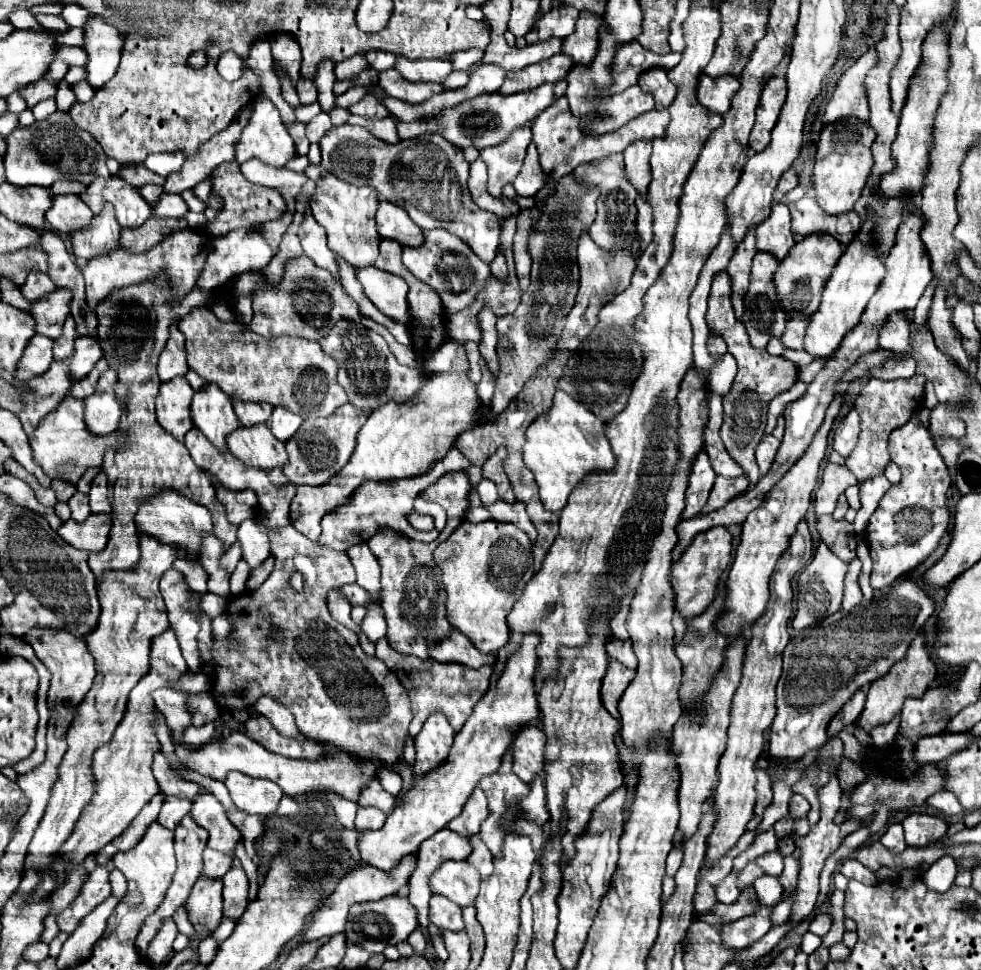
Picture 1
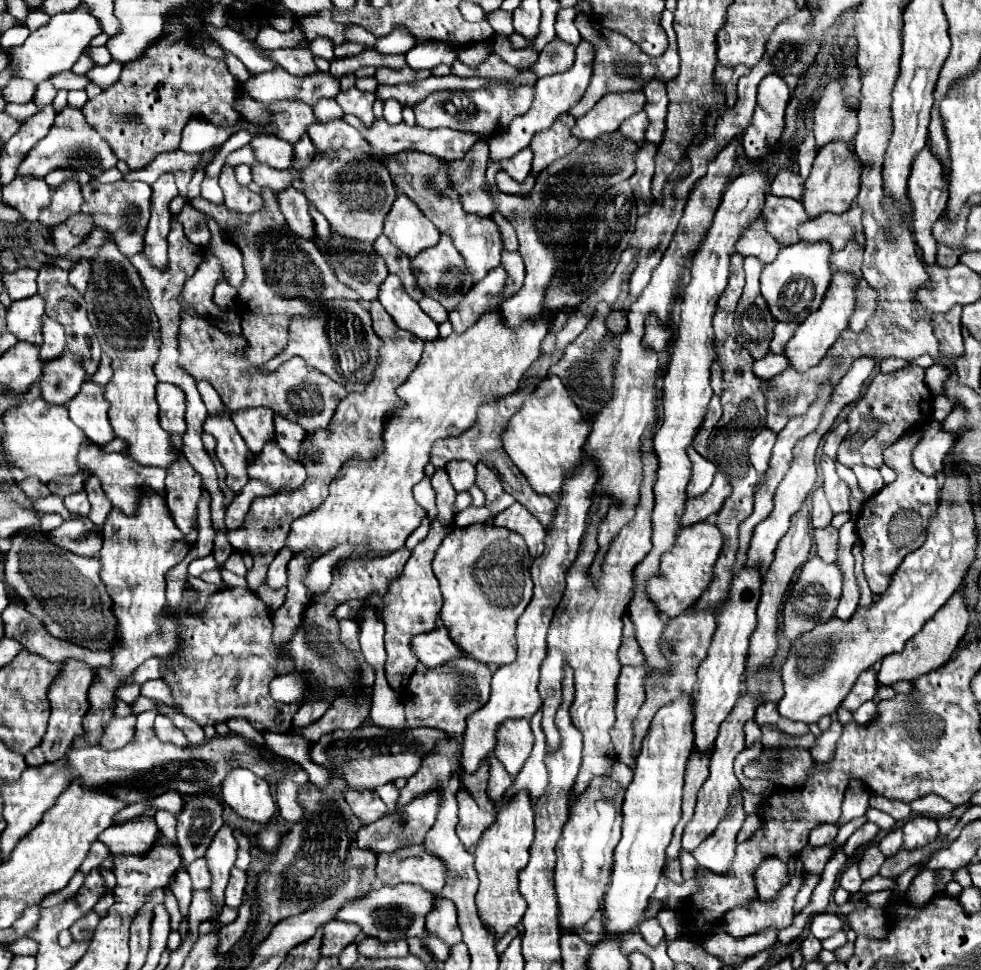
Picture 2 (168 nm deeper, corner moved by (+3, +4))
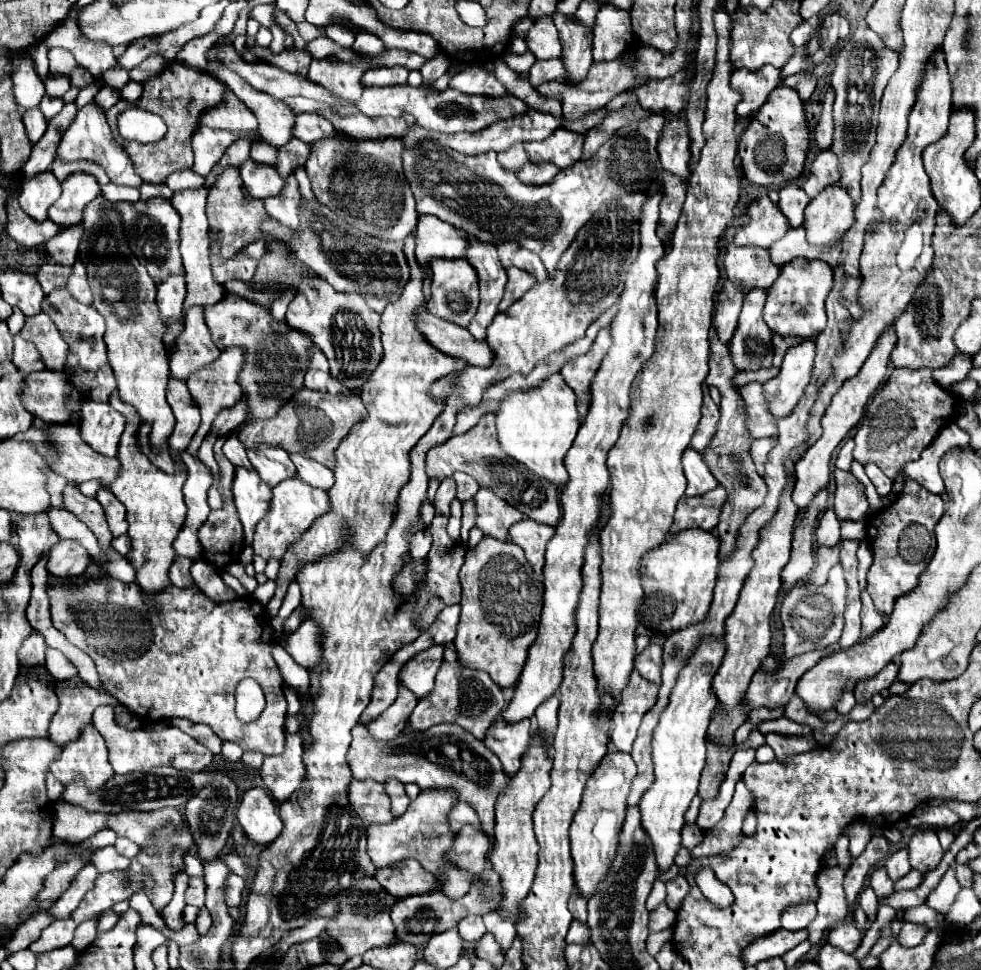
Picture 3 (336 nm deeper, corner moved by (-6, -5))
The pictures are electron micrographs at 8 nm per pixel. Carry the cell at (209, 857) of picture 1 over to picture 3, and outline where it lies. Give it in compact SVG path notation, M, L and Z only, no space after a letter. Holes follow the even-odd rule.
M191 877L189 879L189 889L185 893L187 905L195 905L195 907L205 907L205 881L201 877Z

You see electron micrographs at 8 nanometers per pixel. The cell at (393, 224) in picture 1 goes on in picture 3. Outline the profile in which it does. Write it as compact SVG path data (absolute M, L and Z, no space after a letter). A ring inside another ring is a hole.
M419 215L417 227L413 231L415 237L415 257L419 267L425 273L423 279L423 292L425 303L431 298L431 283L429 278L429 261L435 257L443 259L463 259L465 257L465 237L455 231L453 225L433 217L433 215Z

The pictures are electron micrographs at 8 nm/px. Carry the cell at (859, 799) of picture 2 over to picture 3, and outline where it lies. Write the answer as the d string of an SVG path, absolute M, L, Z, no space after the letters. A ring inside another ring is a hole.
M843 833L843 835L839 835L839 839L837 839L837 843L835 843L835 853L837 853L839 865L845 867L845 869L851 865L851 859L849 859L849 851L847 851L847 847L849 847L849 837Z

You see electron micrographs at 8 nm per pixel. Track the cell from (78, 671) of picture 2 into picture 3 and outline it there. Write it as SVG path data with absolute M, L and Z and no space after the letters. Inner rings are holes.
M87 723L81 729L79 739L67 743L59 757L51 761L49 771L61 781L69 783L73 775L85 775L89 787L101 787L109 775L113 775L113 769L107 761L107 747L105 739L95 731L91 723Z

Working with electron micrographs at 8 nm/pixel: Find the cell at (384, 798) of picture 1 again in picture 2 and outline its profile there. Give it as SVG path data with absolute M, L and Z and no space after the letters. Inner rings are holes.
M384 784L382 790L376 790L376 792L378 792L378 796L384 800L384 804L388 806L388 810L392 812L392 810L396 808L396 804L398 804L398 794L400 794L400 790L398 790L394 784Z

